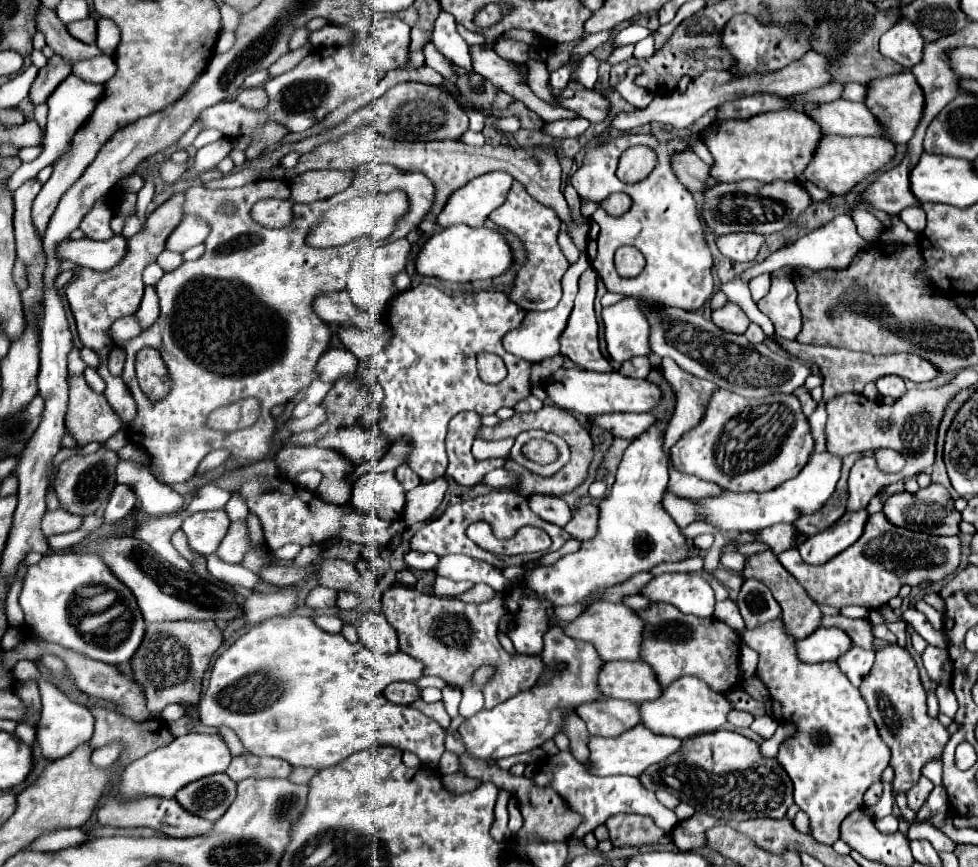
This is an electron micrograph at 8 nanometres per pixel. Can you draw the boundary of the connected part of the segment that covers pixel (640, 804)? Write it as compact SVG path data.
M558 751L556 755L546 757L540 765L538 771L550 771L552 773L552 783L550 787L562 795L572 811L576 811L582 817L582 825L578 825L570 839L582 841L586 833L592 833L598 825L604 825L608 817L618 815L618 813L638 813L638 815L650 815L656 819L656 823L664 829L670 831L678 823L676 815L668 811L662 803L658 803L656 795L648 789L642 787L642 783L636 777L628 775L616 775L616 777L596 777L592 775L586 765L576 761L570 751Z

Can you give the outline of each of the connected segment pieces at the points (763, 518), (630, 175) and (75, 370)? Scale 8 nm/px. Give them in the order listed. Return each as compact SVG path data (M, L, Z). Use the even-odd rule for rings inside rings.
M824 451L820 455L814 455L810 459L810 463L800 471L800 475L784 481L782 485L778 485L772 491L764 491L764 493L724 491L720 495L708 495L704 499L694 499L694 497L676 495L670 489L666 489L660 503L662 503L664 511L676 521L678 527L688 527L690 523L704 521L722 533L740 533L740 531L750 531L750 529L764 529L764 527L770 527L774 523L792 523L800 515L818 511L826 503L826 499L834 493L834 487L840 479L840 467L842 467L842 459L828 455Z
M630 147L618 163L618 177L628 183L648 177L656 165L656 155L650 147Z
M74 347L72 351L70 351L70 355L68 355L68 375L72 375L72 377L78 377L78 375L82 375L82 371L86 369L86 363L80 359L80 349L78 347Z

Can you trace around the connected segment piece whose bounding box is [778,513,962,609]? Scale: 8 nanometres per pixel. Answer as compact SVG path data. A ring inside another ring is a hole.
M874 513L866 521L862 537L846 551L832 557L828 563L812 567L802 561L798 549L782 551L778 555L778 561L820 605L842 609L848 605L876 603L876 605L860 605L860 607L878 609L886 605L888 599L896 597L902 585L918 587L922 583L944 581L950 573L958 569L960 555L962 555L962 541L958 535L940 537L940 535L908 531L888 523L888 519L882 513Z

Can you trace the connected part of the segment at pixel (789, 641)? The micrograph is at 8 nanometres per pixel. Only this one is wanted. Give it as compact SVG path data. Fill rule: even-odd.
M768 623L768 627L758 627L756 631L744 629L742 639L760 655L756 677L766 685L770 697L782 705L782 723L792 727L792 735L780 743L776 761L794 783L794 803L810 817L812 837L824 845L832 845L838 839L842 819L860 809L862 795L872 783L880 781L882 771L888 767L888 747L882 743L858 689L840 671L836 661L822 661L816 665L802 663L796 657L794 639L784 635L782 627L776 623Z

